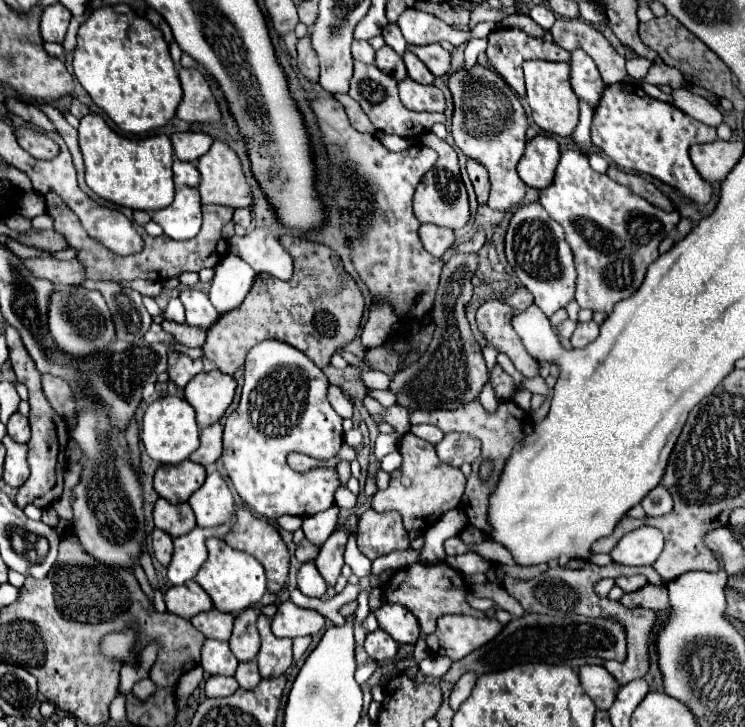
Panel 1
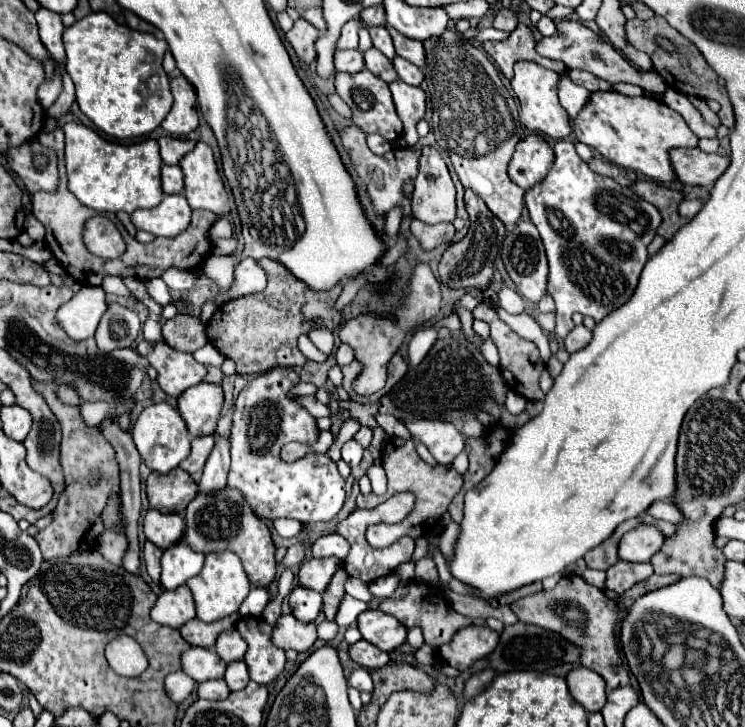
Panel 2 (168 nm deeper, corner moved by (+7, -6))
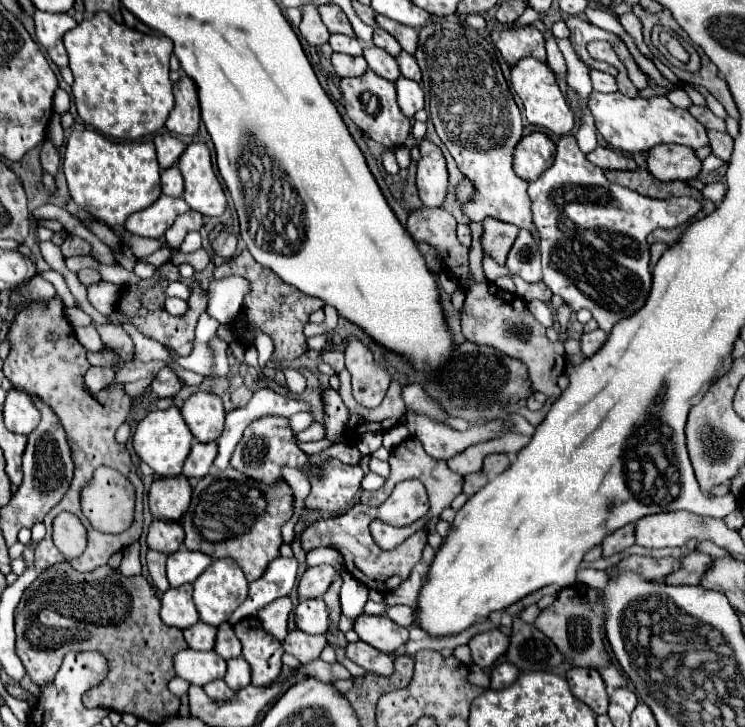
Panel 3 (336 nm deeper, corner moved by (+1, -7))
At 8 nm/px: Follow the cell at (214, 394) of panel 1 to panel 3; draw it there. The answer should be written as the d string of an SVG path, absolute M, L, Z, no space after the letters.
M205 391L193 393L183 403L181 415L199 443L215 441L223 431L225 409L221 399L213 393L205 393Z

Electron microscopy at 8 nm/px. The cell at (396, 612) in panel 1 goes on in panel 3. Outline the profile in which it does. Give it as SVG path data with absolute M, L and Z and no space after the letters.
M359 615L353 629L361 641L383 653L395 653L409 639L409 631L393 623L387 615Z

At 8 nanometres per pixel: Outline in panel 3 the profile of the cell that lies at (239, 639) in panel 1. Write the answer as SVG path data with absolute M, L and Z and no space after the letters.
M223 623L217 627L217 637L215 637L215 653L221 655L225 661L239 657L241 655L241 645L239 639L229 623Z

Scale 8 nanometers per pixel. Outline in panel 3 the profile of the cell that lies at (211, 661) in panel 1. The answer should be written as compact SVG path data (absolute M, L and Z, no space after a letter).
M183 649L175 655L175 673L189 681L191 685L203 687L211 679L223 679L225 677L225 659L219 655L207 655L203 651Z

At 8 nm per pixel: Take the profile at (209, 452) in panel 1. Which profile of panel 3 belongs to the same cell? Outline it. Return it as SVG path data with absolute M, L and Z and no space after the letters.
M211 441L211 443L193 443L191 453L189 453L189 457L185 461L185 467L183 467L183 475L201 479L203 475L209 473L215 457L217 457L217 443L215 441Z

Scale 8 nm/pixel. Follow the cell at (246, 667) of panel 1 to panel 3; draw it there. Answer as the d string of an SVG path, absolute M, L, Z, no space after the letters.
M235 657L227 661L227 675L225 683L233 689L239 691L251 683L251 669L243 657Z

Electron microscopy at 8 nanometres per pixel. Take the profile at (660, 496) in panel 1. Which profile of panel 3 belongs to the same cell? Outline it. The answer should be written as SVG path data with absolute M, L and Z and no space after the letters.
M704 541L697 546L697 550L702 553L710 555L712 558L721 558L728 556L729 554L722 548L718 547L711 541Z

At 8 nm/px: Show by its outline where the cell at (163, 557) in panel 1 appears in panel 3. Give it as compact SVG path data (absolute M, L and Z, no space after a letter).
M149 551L147 553L147 567L149 567L149 575L155 583L155 587L159 591L167 591L169 589L169 581L165 577L165 561L167 561L167 555L165 553L159 553L159 551Z

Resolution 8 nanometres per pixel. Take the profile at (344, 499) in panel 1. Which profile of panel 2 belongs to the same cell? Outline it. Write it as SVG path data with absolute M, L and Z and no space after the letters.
M389 438L383 444L381 450L383 456L383 468L387 470L387 480L389 480L389 488L383 496L375 496L375 494L359 494L357 496L357 508L375 508L381 502L389 500L391 496L399 494L399 492L411 492L415 496L415 508L411 510L411 514L393 526L369 526L367 530L367 542L373 548L385 548L393 542L397 542L403 536L411 536L411 538L421 538L425 534L429 534L433 530L433 524L437 524L441 520L441 516L447 512L447 506L451 504L451 500L455 498L455 494L461 490L463 486L463 478L449 466L429 466L427 462L423 462L419 458L419 454L415 452L415 446L411 440L403 440L403 438Z

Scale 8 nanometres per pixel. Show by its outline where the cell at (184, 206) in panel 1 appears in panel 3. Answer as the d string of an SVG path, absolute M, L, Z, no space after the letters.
M161 195L147 209L129 215L129 219L125 221L125 229L133 235L139 235L139 237L159 239L173 225L177 215L181 215L185 211L189 211L189 205L185 203L185 199Z

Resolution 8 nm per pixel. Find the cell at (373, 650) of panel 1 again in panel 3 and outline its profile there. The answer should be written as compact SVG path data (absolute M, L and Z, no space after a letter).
M363 641L349 643L347 649L345 649L345 655L353 663L363 667L365 671L371 671L371 673L377 673L377 675L391 675L393 673L393 657L373 649L371 645L367 645Z

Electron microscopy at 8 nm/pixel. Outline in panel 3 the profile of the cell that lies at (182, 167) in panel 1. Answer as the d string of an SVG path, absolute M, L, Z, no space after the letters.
M177 167L165 169L161 173L161 191L169 197L181 197L183 195L183 177Z

